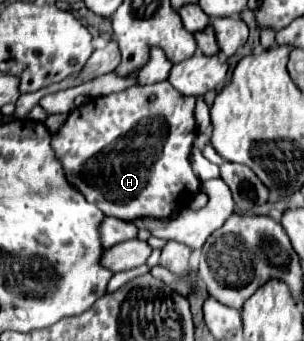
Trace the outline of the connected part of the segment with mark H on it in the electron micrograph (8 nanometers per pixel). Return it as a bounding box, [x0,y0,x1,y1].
[51,81,201,221]

